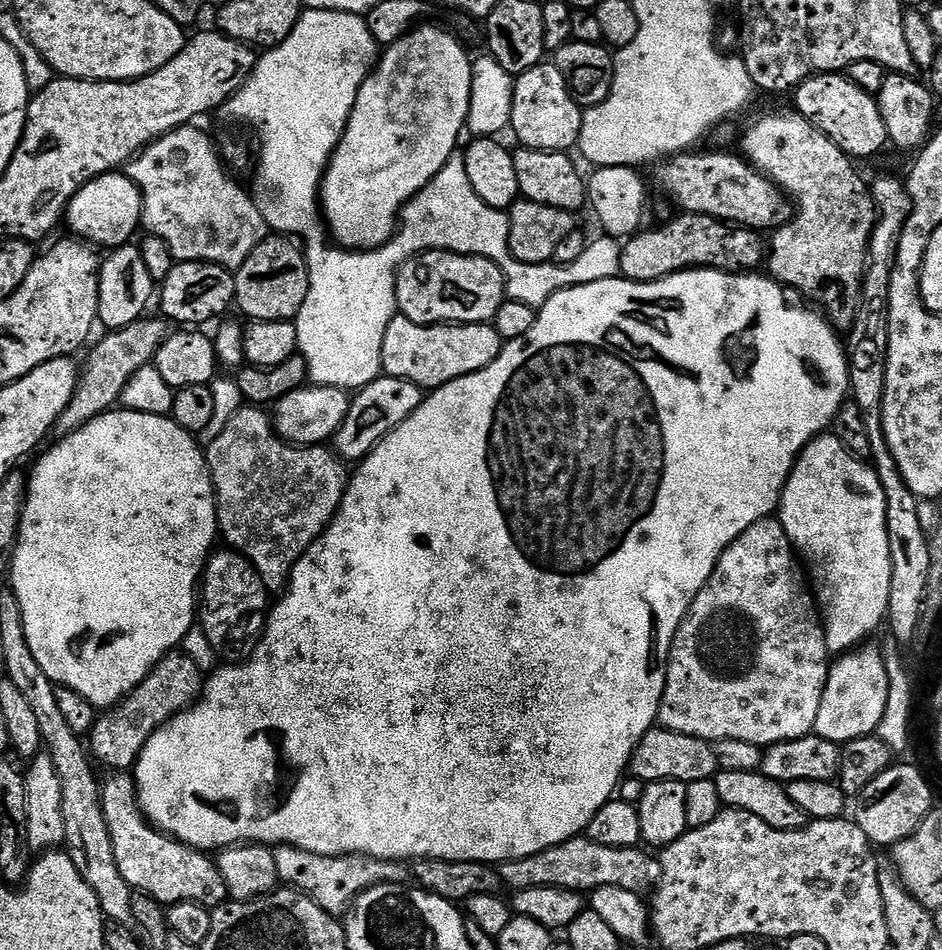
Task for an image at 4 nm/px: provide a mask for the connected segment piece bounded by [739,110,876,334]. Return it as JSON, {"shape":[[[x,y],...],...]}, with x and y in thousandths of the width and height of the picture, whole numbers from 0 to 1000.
{"shape":[[[841,116],[833,122],[811,122],[804,131],[796,132],[786,147],[786,156],[790,167],[804,181],[821,189],[846,223],[845,228],[842,226],[818,245],[820,262],[813,265],[814,289],[833,304],[846,303],[851,311],[859,312],[889,351],[899,351],[913,325],[917,284],[921,280],[921,256],[930,237],[930,214],[926,212],[923,191],[913,186],[912,179],[904,174],[908,173],[906,165],[899,164],[856,123]]]}

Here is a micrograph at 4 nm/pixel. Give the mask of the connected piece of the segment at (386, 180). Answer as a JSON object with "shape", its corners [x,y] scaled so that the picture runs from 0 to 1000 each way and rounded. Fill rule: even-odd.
{"shape":[[[455,23],[447,24],[429,35],[429,39],[411,47],[402,60],[401,66],[394,78],[386,82],[380,95],[380,103],[376,107],[376,116],[369,125],[369,132],[361,153],[357,155],[357,161],[352,163],[352,169],[344,180],[344,189],[340,194],[340,214],[342,216],[342,231],[350,245],[351,252],[362,261],[370,263],[394,263],[404,261],[410,254],[416,252],[423,240],[423,224],[429,216],[443,206],[451,196],[463,186],[473,175],[473,171],[485,163],[484,151],[488,147],[488,138],[494,138],[499,116],[499,91],[501,89],[502,60],[497,59],[495,52],[488,47],[484,38],[479,38],[471,29],[462,29]]]}

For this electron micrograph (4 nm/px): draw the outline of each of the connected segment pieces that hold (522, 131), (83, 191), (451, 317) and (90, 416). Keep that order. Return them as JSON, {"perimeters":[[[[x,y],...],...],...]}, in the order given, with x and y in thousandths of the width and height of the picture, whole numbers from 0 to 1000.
{"perimeters":[[[[574,65],[547,81],[547,86],[542,142],[548,142],[555,155],[576,160],[603,160],[610,157],[616,151],[620,118],[609,107],[601,91],[601,82],[597,82],[597,74],[592,74],[589,66]]],[[[120,179],[91,192],[72,214],[70,236],[77,249],[110,263],[135,258],[144,243],[150,243],[153,209],[149,198],[131,180]]],[[[447,265],[420,287],[420,323],[441,341],[517,341],[537,317],[533,284],[511,269]]],[[[150,335],[133,345],[120,345],[102,362],[102,367],[93,375],[93,380],[87,383],[84,393],[79,419],[74,419],[74,427],[66,432],[62,440],[58,454],[64,457],[81,455],[91,443],[99,442],[101,438],[122,431],[127,423],[130,411],[134,411],[134,402],[138,402],[138,394],[151,389],[151,385],[162,382],[166,371],[172,360],[180,353],[180,345],[173,336],[157,337]]]]}

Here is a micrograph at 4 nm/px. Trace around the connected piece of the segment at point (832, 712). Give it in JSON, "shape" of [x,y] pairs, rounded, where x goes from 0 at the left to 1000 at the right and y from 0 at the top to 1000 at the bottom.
{"shape":[[[910,680],[895,687],[892,695],[879,705],[879,717],[873,731],[873,743],[868,743],[865,774],[883,779],[893,785],[907,777],[929,772],[936,752],[941,752],[943,711],[938,700],[938,688],[933,681]]]}

